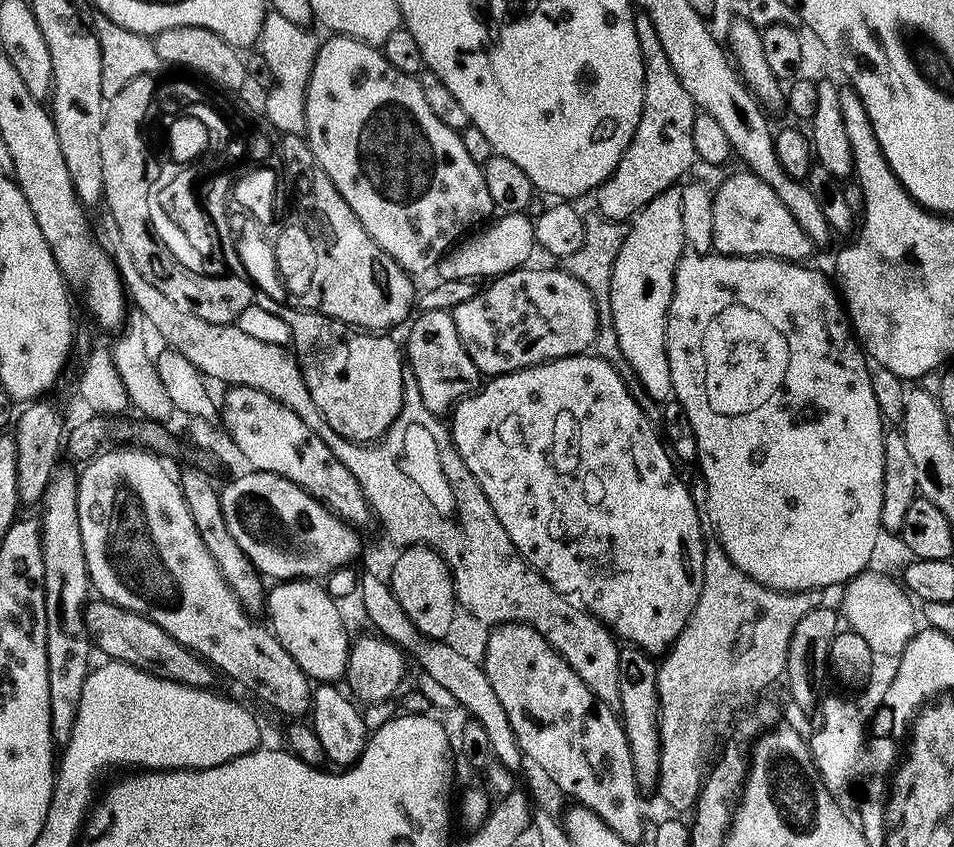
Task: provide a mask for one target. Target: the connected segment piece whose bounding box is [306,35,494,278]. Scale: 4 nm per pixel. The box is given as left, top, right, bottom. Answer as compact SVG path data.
M337 35L328 39L332 40L326 41L325 44L323 41L319 45L316 65L312 71L312 81L308 87L308 101L306 102L307 142L312 148L316 163L319 164L323 172L328 173L338 190L338 194L342 194L342 198L346 198L346 206L350 206L350 210L354 210L354 214L358 218L358 222L362 222L366 234L370 234L370 238L374 238L374 242L378 242L378 246L382 246L382 250L386 254L390 254L390 258L394 258L394 262L398 262L413 277L419 278L419 276L426 275L431 268L433 271L457 244L461 243L473 230L479 229L489 219L487 216L494 212L490 190L486 190L484 169L470 158L469 151L463 144L463 135L450 130L450 126L445 126L435 116L434 110L430 110L429 104L426 103L426 94L422 94L422 86L417 77L402 74L402 70L394 70L394 66L390 66L390 62L384 57L381 49L371 48L361 40L352 40L348 36Z

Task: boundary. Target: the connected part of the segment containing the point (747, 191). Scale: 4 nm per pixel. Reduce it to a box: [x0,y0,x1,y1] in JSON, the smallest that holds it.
[712,170,814,264]

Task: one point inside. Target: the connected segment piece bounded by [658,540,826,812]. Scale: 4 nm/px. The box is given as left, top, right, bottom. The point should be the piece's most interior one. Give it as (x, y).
(736, 645)

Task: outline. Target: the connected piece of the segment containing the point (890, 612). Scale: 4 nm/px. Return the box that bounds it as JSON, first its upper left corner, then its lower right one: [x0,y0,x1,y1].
[842,570,918,658]

